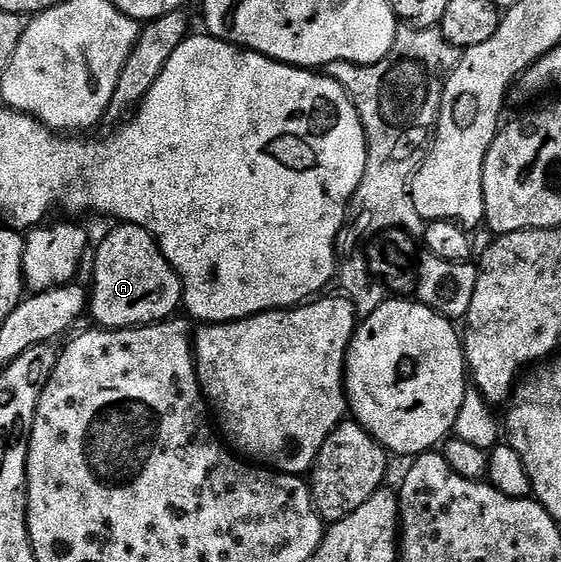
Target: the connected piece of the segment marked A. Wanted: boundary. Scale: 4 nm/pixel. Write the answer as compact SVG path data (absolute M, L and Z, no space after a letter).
M119 223L102 240L94 256L94 285L88 288L88 316L102 330L140 328L171 319L182 304L182 282L140 226Z

